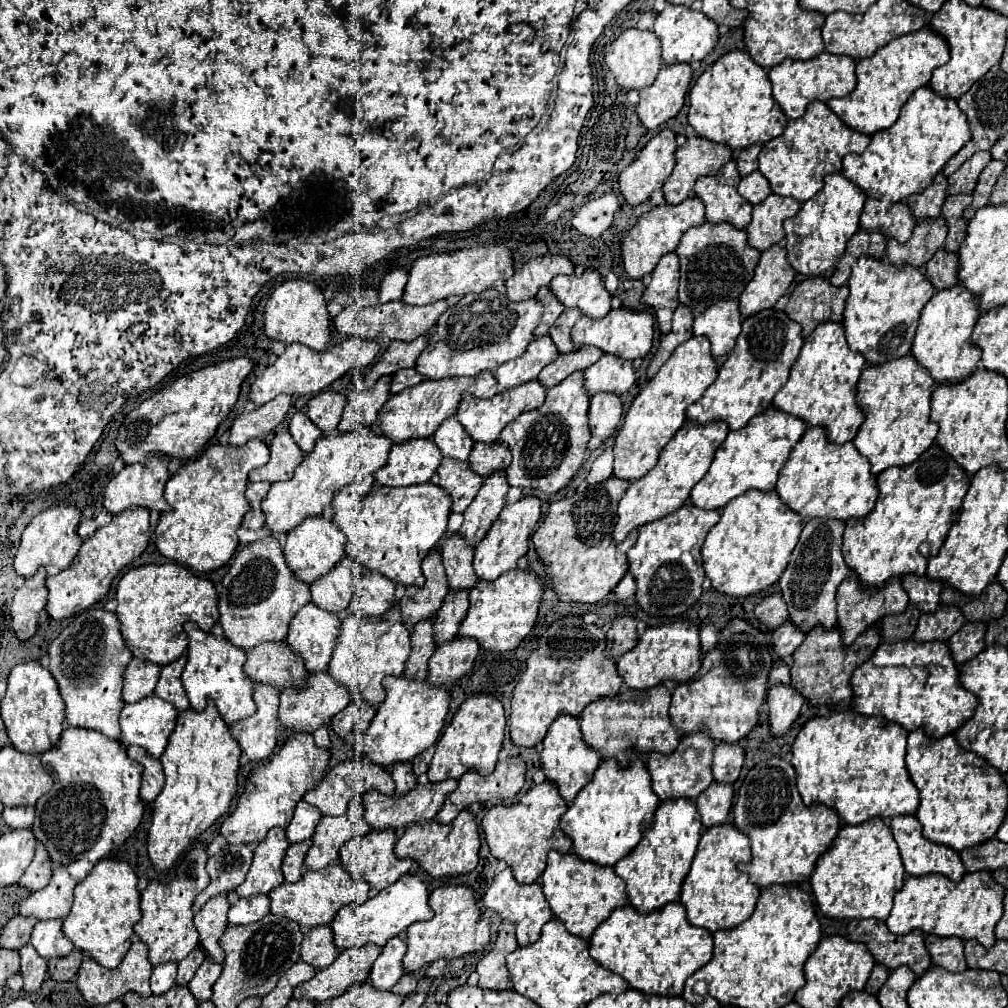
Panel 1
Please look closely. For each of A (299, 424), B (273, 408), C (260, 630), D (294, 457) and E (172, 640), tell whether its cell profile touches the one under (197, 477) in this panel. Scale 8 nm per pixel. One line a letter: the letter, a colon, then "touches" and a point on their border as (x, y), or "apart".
A: apart
B: touches (246, 442)
C: touches (234, 554)
D: touches (261, 465)
E: touches (186, 566)

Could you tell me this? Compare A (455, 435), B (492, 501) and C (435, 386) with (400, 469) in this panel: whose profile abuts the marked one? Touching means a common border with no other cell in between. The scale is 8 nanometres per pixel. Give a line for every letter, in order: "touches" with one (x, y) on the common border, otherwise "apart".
A: touches (437, 446)
B: apart
C: touches (411, 439)

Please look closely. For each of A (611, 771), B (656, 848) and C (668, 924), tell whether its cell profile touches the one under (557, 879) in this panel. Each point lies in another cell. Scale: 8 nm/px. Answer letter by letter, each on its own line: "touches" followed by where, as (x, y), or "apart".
A: touches (590, 861)
B: touches (623, 884)
C: touches (606, 919)

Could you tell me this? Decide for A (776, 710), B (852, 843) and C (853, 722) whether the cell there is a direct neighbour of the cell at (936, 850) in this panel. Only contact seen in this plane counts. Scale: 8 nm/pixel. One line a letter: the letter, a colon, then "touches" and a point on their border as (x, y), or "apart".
A: apart
B: touches (896, 847)
C: touches (900, 815)

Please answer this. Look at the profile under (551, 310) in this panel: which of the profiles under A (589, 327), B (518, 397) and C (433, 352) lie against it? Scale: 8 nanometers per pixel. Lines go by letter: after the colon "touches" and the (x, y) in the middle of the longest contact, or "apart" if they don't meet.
A: apart
B: apart
C: touches (540, 316)

